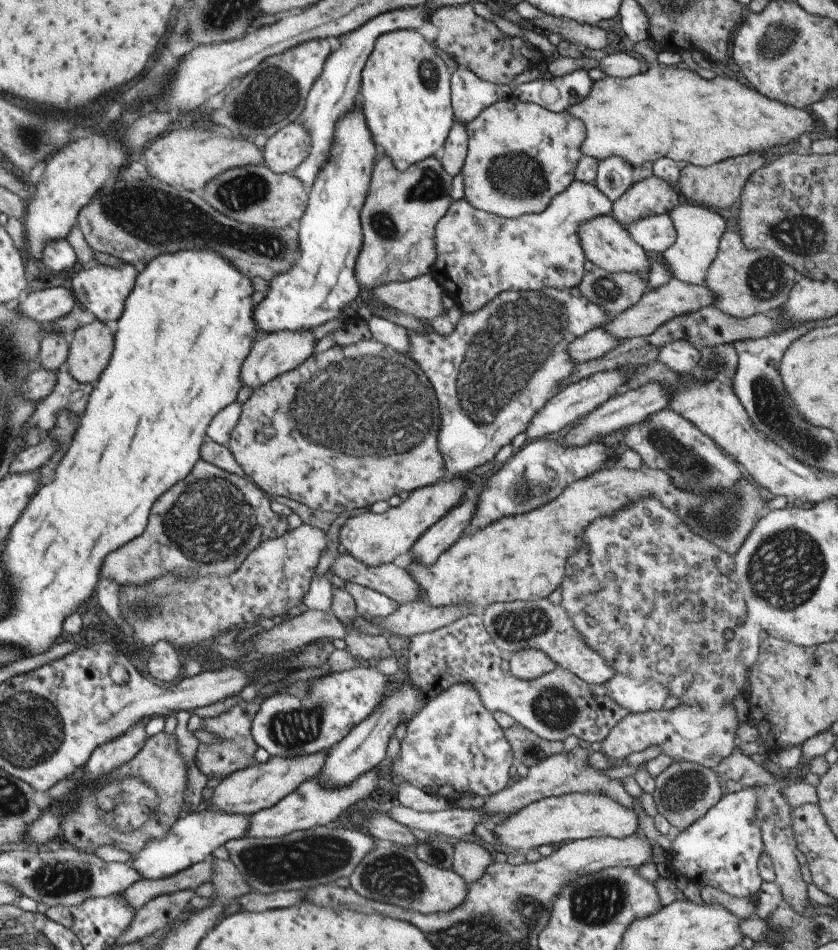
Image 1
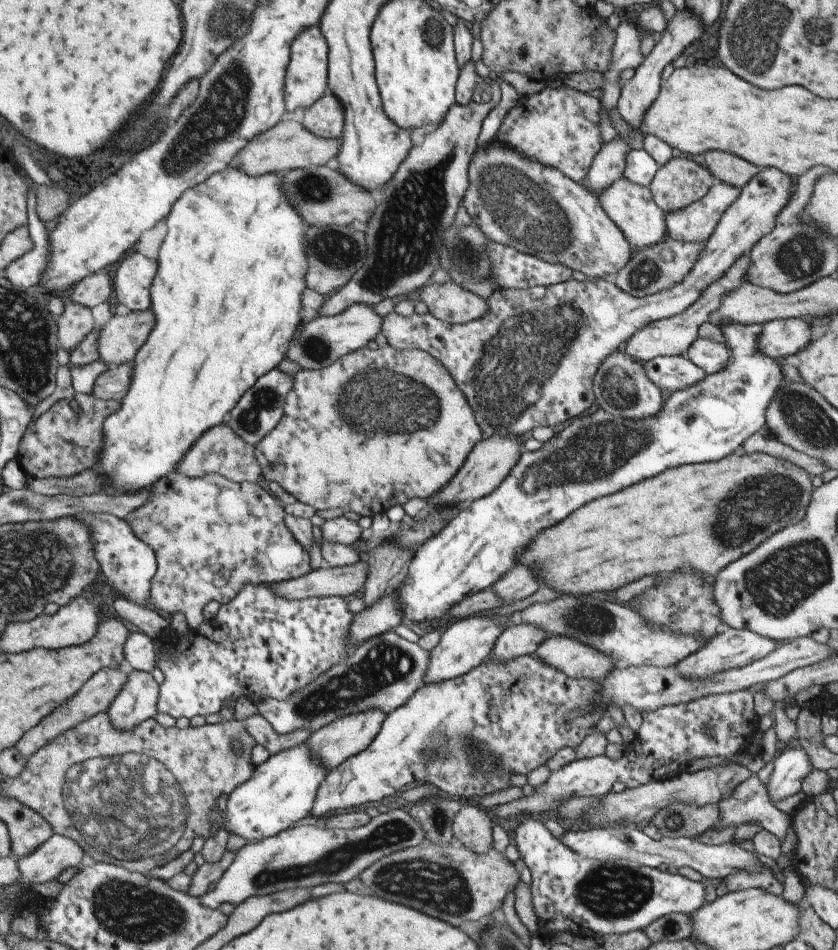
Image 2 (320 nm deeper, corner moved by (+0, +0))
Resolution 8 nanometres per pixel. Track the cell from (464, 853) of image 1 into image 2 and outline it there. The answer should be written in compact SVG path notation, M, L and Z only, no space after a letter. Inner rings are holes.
M476 804L461 805L451 821L452 836L465 848L479 854L491 847L491 827L489 816Z

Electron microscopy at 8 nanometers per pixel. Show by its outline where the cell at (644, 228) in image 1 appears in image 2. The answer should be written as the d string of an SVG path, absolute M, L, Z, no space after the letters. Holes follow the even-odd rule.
M621 176L611 183L598 196L595 196L609 220L621 231L625 240L642 249L657 244L665 236L666 224L664 212L653 202L648 186L632 183Z

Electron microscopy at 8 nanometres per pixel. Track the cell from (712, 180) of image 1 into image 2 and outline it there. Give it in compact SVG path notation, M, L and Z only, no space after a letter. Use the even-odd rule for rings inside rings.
M725 151L704 152L698 160L721 183L740 189L760 171L758 166Z

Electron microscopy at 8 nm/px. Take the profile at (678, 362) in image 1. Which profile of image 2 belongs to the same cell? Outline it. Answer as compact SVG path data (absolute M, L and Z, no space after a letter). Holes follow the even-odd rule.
M697 337L685 352L685 356L706 375L720 371L729 364L730 351L725 343Z

